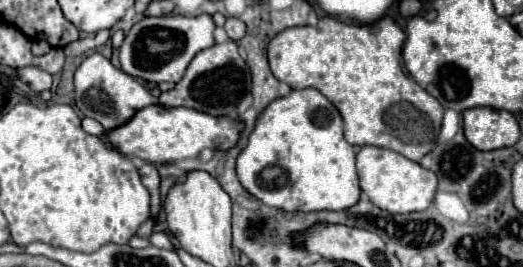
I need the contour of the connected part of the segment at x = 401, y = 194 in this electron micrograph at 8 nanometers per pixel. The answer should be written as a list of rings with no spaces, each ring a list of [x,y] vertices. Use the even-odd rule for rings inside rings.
[[[354,146],[356,150],[356,170],[361,186],[361,198],[375,202],[381,210],[391,214],[407,214],[425,210],[437,188],[437,176],[431,170],[421,168],[417,162],[401,156],[399,152],[379,148],[379,146]]]

